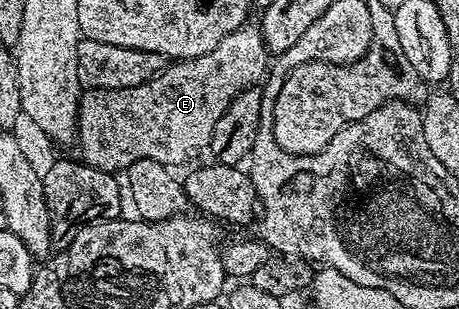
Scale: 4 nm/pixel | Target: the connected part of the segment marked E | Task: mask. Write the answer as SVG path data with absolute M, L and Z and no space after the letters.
M247 22L242 25L241 28L238 28L237 31L233 32L228 36L228 38L224 38L224 42L220 42L220 46L216 46L216 50L208 50L208 54L200 54L196 58L192 58L191 60L180 60L174 63L171 63L169 67L167 67L165 72L160 73L157 78L154 80L149 80L147 84L141 84L140 86L132 86L131 88L121 88L120 90L112 90L111 88L92 88L86 91L83 91L81 93L79 102L78 102L78 126L76 129L76 144L79 144L80 147L82 147L82 156L81 159L85 161L85 163L91 164L93 168L98 168L102 172L113 172L117 173L119 171L118 168L121 168L121 170L126 170L128 167L130 167L131 164L134 164L137 162L137 160L140 159L154 159L158 163L165 164L167 166L175 166L174 164L186 164L189 162L190 159L193 158L194 155L197 154L198 151L203 148L203 150L209 149L210 146L210 139L212 138L212 130L216 130L216 122L220 122L220 118L224 114L224 110L228 110L228 106L232 103L237 96L242 93L243 90L246 88L252 88L255 87L267 75L268 72L268 53L266 51L266 43L264 42L264 38L262 37L262 29L259 27L257 23L254 22Z

